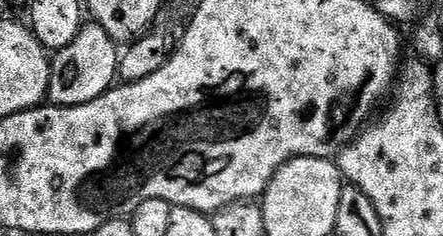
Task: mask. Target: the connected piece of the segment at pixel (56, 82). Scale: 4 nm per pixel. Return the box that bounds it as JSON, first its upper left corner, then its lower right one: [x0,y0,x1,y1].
[48,24,120,107]

